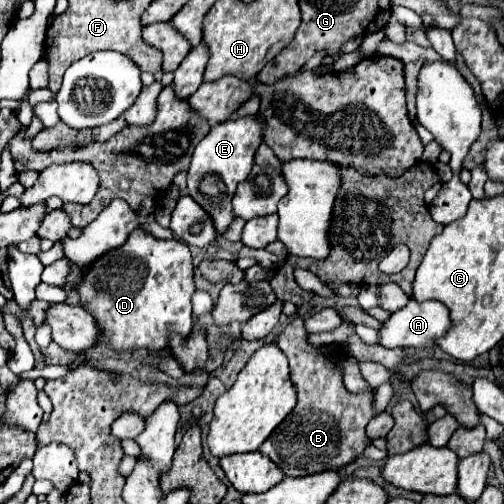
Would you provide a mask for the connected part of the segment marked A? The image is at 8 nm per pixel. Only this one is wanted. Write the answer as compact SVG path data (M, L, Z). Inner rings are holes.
M414 302L396 310L380 328L380 346L408 348L408 346L434 346L434 340L446 334L450 326L448 308L442 302Z

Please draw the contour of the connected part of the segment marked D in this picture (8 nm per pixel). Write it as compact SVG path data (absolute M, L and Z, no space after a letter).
M140 228L130 234L124 246L102 256L82 276L82 284L78 286L82 306L96 318L102 330L100 344L106 344L120 352L136 350L136 348L146 348L146 350L168 348L170 334L180 334L182 338L186 338L194 326L194 316L192 316L194 290L196 290L194 268L188 246L180 240L156 240L150 234L144 234Z

